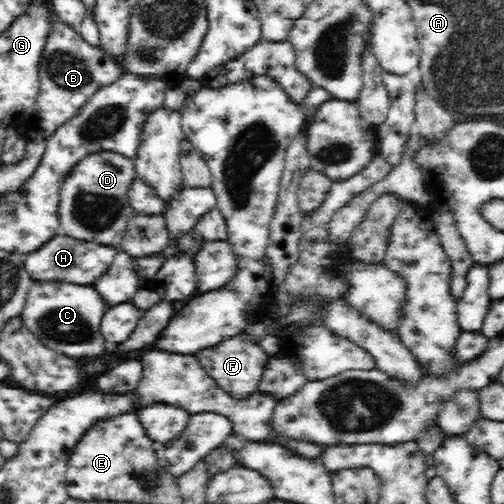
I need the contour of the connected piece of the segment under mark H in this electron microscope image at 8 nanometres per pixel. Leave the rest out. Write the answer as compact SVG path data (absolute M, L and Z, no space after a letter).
M64 234L52 237L44 246L25 256L25 267L36 282L59 282L60 280L72 284L92 285L94 279L106 272L118 247L95 244L88 240L76 240L75 237Z

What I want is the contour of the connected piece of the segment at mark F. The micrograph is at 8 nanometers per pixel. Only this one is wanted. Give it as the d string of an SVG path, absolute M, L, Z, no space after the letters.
M240 332L236 336L226 337L225 340L218 342L214 348L200 349L196 356L206 374L214 378L216 384L236 400L246 400L250 398L251 393L259 392L257 382L260 380L260 368L264 368L264 350L256 346L258 343L254 341L254 336L251 336L251 333Z

